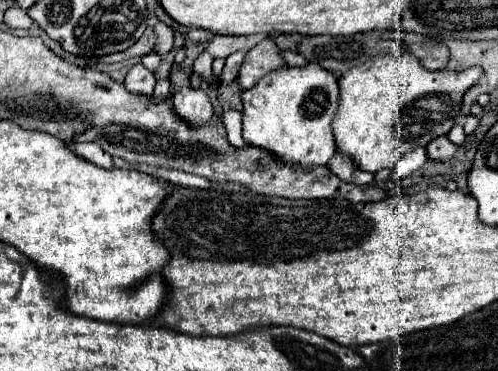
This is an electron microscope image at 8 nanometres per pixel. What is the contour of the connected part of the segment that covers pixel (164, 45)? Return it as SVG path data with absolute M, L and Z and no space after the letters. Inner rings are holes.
M157 22L154 26L154 33L157 37L156 52L161 57L168 54L174 48L174 35L170 27L162 22Z

